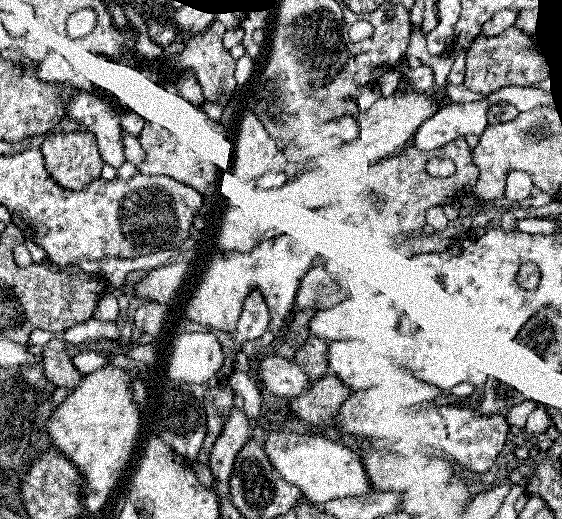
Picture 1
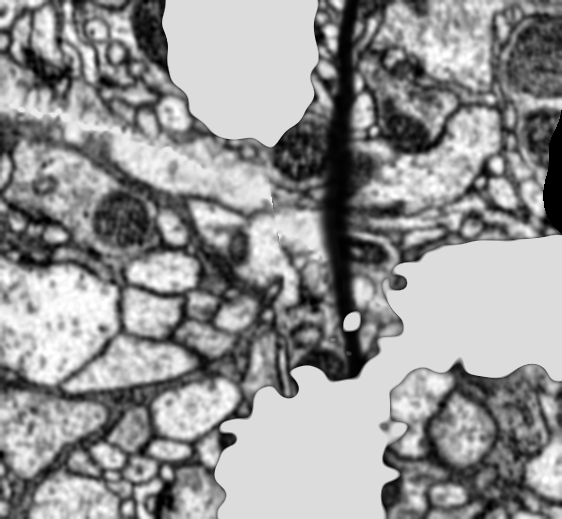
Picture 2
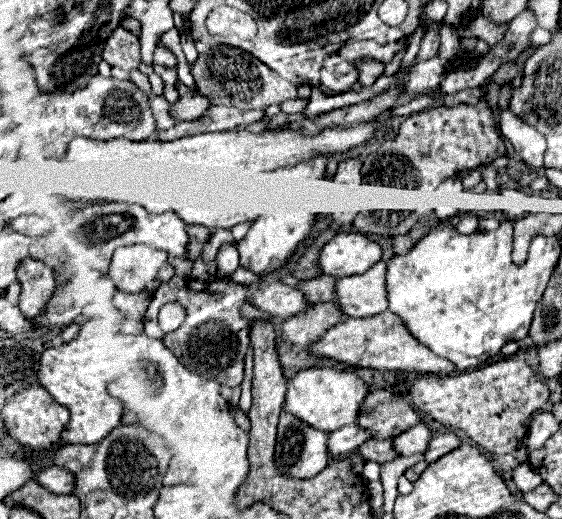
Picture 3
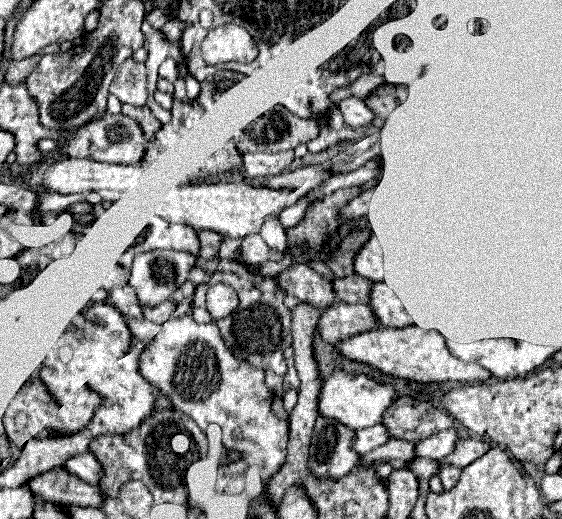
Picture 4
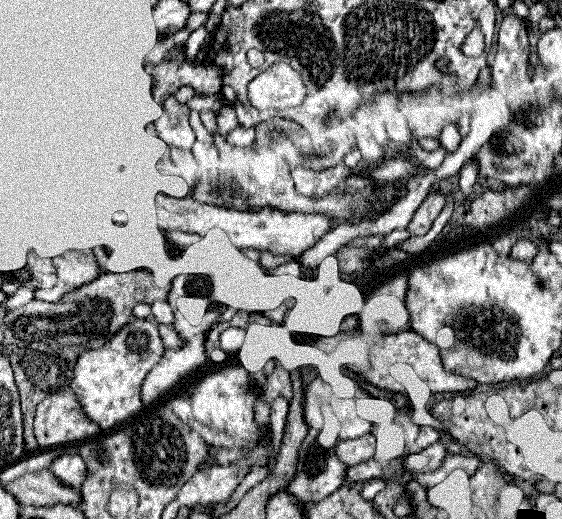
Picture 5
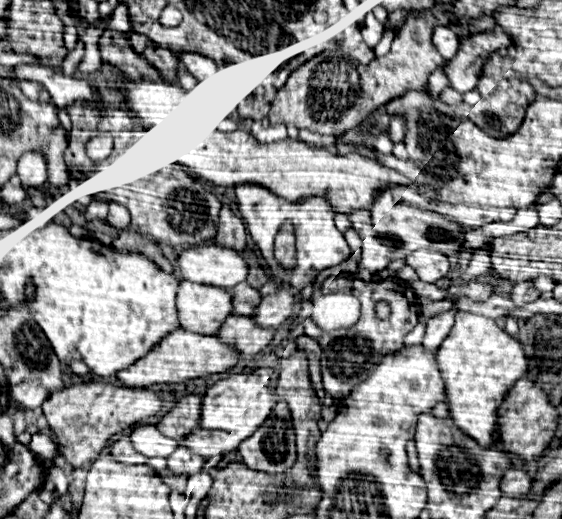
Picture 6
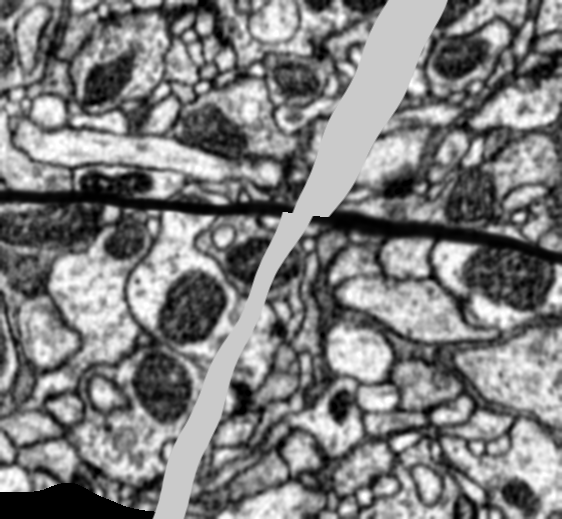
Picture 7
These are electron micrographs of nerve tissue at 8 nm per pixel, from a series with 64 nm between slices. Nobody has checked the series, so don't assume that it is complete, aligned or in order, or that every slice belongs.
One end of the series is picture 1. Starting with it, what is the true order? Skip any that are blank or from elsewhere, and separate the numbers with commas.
1, 6, 2, 3, 4, 5, 7

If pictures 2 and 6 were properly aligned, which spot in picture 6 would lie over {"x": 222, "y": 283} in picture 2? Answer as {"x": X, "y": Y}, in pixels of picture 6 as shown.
{"x": 270, "y": 275}

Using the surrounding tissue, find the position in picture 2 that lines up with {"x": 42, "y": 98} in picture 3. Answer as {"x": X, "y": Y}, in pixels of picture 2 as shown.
{"x": 439, "y": 159}

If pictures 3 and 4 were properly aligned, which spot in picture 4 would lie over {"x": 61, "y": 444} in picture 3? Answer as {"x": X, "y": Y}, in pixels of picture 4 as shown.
{"x": 96, "y": 432}

